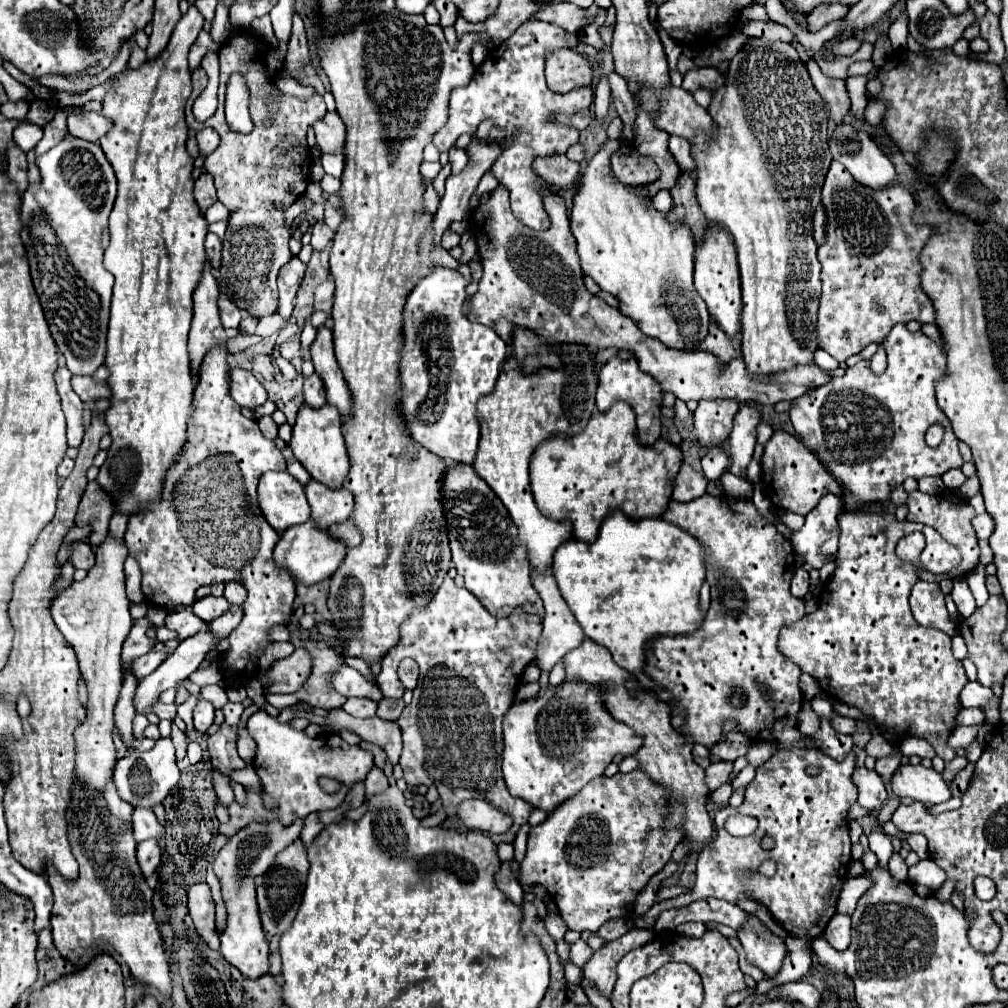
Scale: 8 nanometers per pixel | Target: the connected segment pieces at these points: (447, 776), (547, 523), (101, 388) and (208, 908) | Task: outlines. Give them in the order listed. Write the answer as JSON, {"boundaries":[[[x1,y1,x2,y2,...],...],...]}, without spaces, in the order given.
{"boundaries":[[[450,576,444,578,442,586,424,610,416,610,412,618,404,624,404,636,396,646,404,648,404,654,414,658,420,666,418,686,414,688,412,702,404,708,396,724,402,730,404,750,400,756,400,766,404,770,404,780,408,784,436,786,444,802,448,820,452,818,452,808,456,798,486,798,500,812,512,816,514,824,502,836,494,836,494,842,514,842,520,826,528,822,532,806,520,798,512,798,504,786,500,774,500,754,502,754,502,718,514,704,516,686,524,668,534,660,534,650,540,638,540,618,516,608,508,618,494,618,480,600,466,588,458,588]],[[560,344,564,354,564,368,542,370,540,374,524,376,522,364,507,357,496,390,490,398,480,400,480,448,474,460,476,474,496,492,506,506,514,526,518,528,520,546,526,548,526,558,532,572,544,574,552,566,556,548,572,540,572,524,566,520,550,520,536,508,530,490,530,460,536,448,554,436,580,434,594,412,594,386,596,372,588,360,588,350,578,344]],[[72,376,72,390,80,396,84,404,92,404,98,398,108,398,110,390,106,382,96,382,90,376]],[[194,884,188,888,188,910,194,928,202,936,202,940,212,950,218,950,220,940,214,928,214,900,210,896,208,884]]]}

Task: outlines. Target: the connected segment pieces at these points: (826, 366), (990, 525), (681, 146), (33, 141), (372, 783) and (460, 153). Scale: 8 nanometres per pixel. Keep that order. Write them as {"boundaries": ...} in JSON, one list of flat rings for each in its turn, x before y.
{"boundaries":[[[820,348,814,353,814,363,824,370,833,370,839,367,839,362]],[[978,514,978,516,972,520,972,526,974,526,974,530,976,530,976,534,978,534,980,540,990,538,990,534,992,534,992,530,994,530,994,522,992,522,992,518,990,518,988,514]],[[672,136,670,138,670,152,674,154,674,158,676,158,676,162,678,162,678,166,682,170,696,170,696,164,694,164,694,158,692,158,688,142,684,142,682,138]],[[18,122,18,126,14,128,14,142,24,152,30,152,38,144,40,138,42,138,42,128,36,124]],[[374,766,374,768,370,770,370,774,368,774,364,786,366,786,366,798,370,798,370,796,374,796,374,794,384,792,384,790,388,788,388,780,386,780,384,772]],[[454,146,452,152,448,152,448,154,450,154,450,164,452,164,452,174,460,174,468,166,468,154,466,154,466,150]]]}

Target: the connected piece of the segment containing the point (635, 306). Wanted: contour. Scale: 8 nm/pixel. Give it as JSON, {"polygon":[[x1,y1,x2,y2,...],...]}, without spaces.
{"polygon":[[608,139,606,143,596,152,596,156,590,160,588,168,584,170,582,174,582,184,578,186,576,194,574,194,574,206,572,206,572,216,570,216,570,228,572,228,572,234,578,242,578,254,580,254,580,262,582,262,582,270,584,274,588,274,598,286,600,290,604,292,610,292,612,296,616,296,616,300,620,302,620,312,628,318,632,318,636,322,636,326,648,334,650,338,656,338,660,340,664,346,668,348,674,348,674,350,700,350,700,342,706,338,708,334,708,310,704,306,704,300,698,296,698,292,694,290,694,282,692,282,692,274,694,274,694,248,696,244,692,242,692,234,688,234,688,226,678,226,678,224,672,224,664,218,664,212,658,212,652,208,650,200,646,198,640,198,640,194,636,194,636,188,632,186,624,186,620,184,614,176,612,176,612,170,610,170,610,157,620,148,618,140]]}

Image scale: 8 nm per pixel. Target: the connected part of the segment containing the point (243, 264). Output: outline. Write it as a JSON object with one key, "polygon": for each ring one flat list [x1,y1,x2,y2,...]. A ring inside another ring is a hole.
{"polygon":[[252,30,232,32,232,42,224,42,218,56,218,110,206,122,196,122,192,116,192,104,208,82,206,72,198,68,192,72,192,94,186,102,186,124,192,130,202,130,204,124,220,134,220,146,204,160,204,170,214,176,218,200,230,210,230,222,222,242,224,250,218,286,232,302,236,302,238,308,248,308,254,316,262,318,270,312,276,312,276,276,278,270,292,258,288,250,290,232,284,228,284,214,274,210,272,204,288,208,300,194,304,194,312,162,306,144,306,130,310,124,324,118,326,104,318,94,314,94,310,102,284,94,284,102,280,102,280,106,272,106,268,102,268,94,279,92,274,78,280,66,274,58,274,50,256,38],[234,72,244,76,250,90,250,116,254,122,250,136,232,132,224,120,226,84]]}

